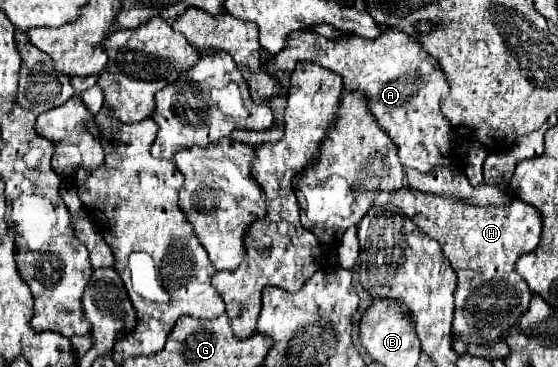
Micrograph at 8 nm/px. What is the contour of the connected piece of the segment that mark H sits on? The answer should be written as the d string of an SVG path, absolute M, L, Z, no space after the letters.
M408 187L396 191L394 197L398 201L400 211L406 217L410 217L420 227L420 231L424 231L426 235L430 235L432 239L440 243L444 255L448 257L448 261L452 263L458 275L458 287L454 291L454 321L464 321L464 343L492 345L504 339L508 335L508 329L512 329L512 325L516 325L520 315L528 311L528 305L532 299L532 291L528 289L528 283L516 273L514 265L522 253L530 253L532 249L536 249L540 241L540 233L542 233L540 211L532 209L518 197L514 197L512 203L508 205L488 207L488 209L472 207L460 199L444 199L436 195L426 195Z

